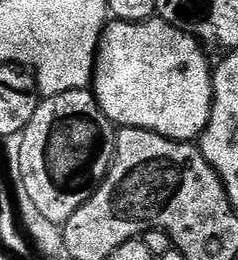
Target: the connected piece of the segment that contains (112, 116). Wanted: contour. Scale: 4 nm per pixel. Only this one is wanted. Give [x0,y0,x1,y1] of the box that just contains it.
[93,17,213,140]

